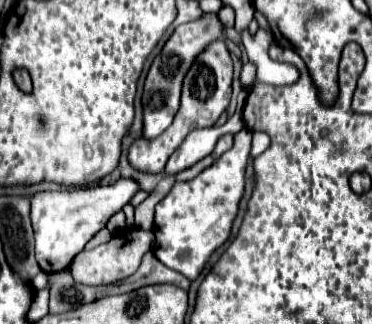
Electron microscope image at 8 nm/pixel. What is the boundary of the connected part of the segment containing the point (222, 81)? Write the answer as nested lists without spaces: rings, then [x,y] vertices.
[[[223,39],[213,41],[211,45],[207,45],[203,49],[203,53],[199,53],[199,57],[193,61],[191,69],[187,71],[187,77],[183,79],[181,105],[179,105],[179,111],[177,111],[173,123],[155,139],[135,139],[127,153],[129,165],[143,173],[161,173],[165,169],[165,163],[171,157],[171,153],[185,141],[185,137],[193,129],[213,127],[215,121],[219,119],[219,115],[229,107],[231,79],[233,79],[231,53]]]

